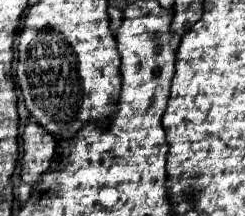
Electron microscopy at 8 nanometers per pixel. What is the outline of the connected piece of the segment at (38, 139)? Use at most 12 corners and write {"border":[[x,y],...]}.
{"border":[[39,123],[23,135],[21,181],[35,187],[55,139]]}

